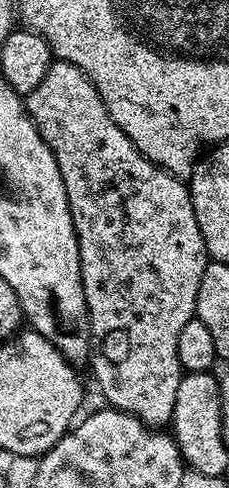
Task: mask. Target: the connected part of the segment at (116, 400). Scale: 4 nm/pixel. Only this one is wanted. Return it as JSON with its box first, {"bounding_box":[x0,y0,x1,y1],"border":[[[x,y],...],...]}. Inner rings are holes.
{"bounding_box":[26,60,209,427],"border":[[[53,60],[42,83],[26,95],[26,108],[36,129],[50,147],[66,187],[66,199],[76,228],[82,287],[92,328],[90,366],[107,404],[135,415],[153,427],[171,422],[174,395],[182,376],[178,359],[178,335],[196,317],[196,296],[209,263],[208,248],[198,231],[194,203],[188,185],[167,173],[134,147],[134,143],[110,119],[96,84],[69,61]]]}

